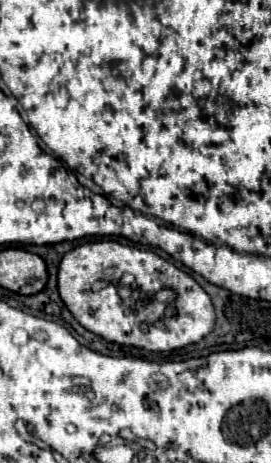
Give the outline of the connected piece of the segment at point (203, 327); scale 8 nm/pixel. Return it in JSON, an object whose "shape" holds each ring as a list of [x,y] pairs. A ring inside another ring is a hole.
{"shape":[[[96,241],[96,243],[84,243],[68,251],[60,261],[58,271],[58,291],[70,313],[78,319],[78,323],[100,335],[106,341],[114,341],[118,345],[132,345],[146,351],[172,351],[180,349],[192,343],[198,343],[204,339],[212,329],[216,321],[214,305],[206,291],[182,269],[172,265],[170,261],[162,259],[160,255],[122,245],[116,241]],[[124,273],[134,275],[138,293],[130,293],[130,297],[120,297],[118,281]],[[92,281],[106,281],[108,287],[104,291],[92,291]],[[164,287],[176,287],[178,297],[174,301],[174,307],[178,309],[176,315],[166,317],[166,307],[146,307],[154,303],[154,295],[158,289]]]}

